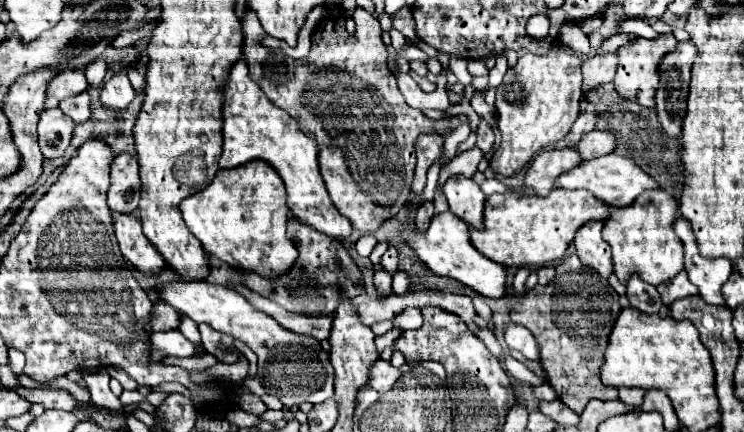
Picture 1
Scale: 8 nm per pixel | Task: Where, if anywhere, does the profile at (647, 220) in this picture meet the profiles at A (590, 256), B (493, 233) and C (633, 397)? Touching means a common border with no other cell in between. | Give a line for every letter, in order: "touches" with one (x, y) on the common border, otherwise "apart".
A: touches (608, 246)
B: touches (608, 215)
C: apart

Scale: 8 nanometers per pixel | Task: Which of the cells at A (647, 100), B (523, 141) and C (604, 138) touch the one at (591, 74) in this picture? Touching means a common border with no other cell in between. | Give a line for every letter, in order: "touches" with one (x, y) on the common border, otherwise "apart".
A: touches (616, 66)
B: touches (582, 77)
C: apart

